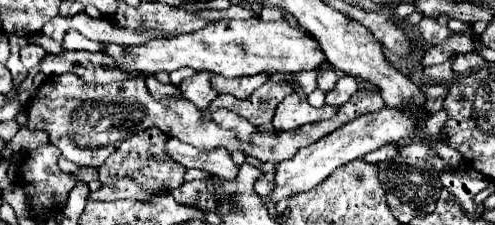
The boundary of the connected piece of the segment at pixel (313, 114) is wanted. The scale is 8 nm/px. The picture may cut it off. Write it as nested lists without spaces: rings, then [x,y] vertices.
[[[293,92],[291,96],[285,96],[285,100],[281,100],[271,124],[277,132],[295,130],[295,128],[299,128],[303,124],[309,124],[309,122],[327,120],[335,112],[337,112],[337,106],[327,106],[325,104],[321,108],[313,108],[309,102],[299,100],[299,96]]]

